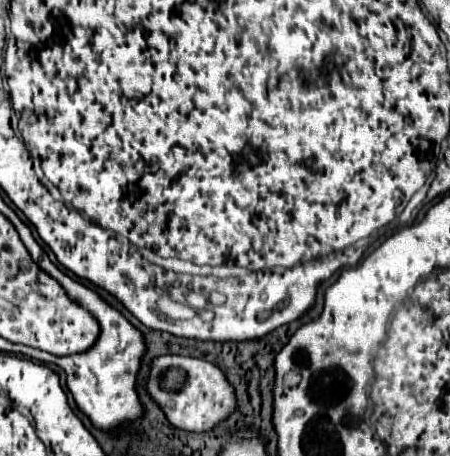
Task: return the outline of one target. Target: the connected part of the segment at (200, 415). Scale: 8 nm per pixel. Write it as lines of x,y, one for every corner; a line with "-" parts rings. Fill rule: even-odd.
182,355
154,357
150,363
150,377
146,383
146,391
164,411
168,421
178,429
190,429
190,431
212,429
216,423
226,419
236,409
236,395
232,385
226,381
224,373
216,365
196,357
182,357
-
168,369
176,369
186,375
186,381
180,389
160,387
160,377
164,377

